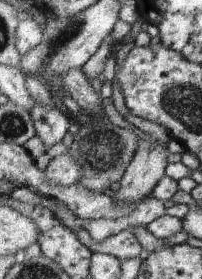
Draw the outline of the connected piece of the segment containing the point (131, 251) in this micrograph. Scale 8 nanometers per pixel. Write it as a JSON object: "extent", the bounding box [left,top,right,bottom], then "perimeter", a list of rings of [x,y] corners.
{"extent":[75,228,143,260],"perimeter":[[[83,228],[76,231],[75,236],[92,253],[109,253],[121,260],[140,257],[143,250],[137,236],[135,236],[135,232],[132,232],[131,229],[121,231],[106,239],[103,238],[100,242],[91,239]]]}

